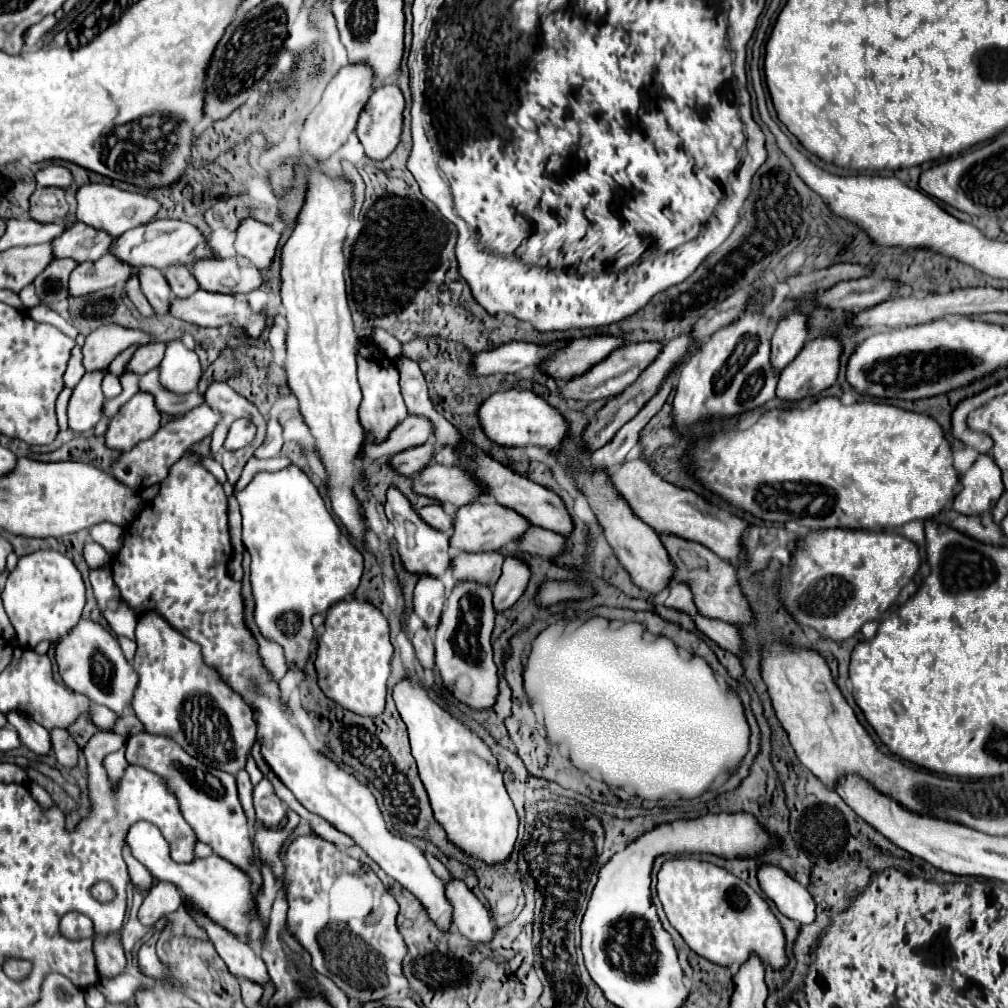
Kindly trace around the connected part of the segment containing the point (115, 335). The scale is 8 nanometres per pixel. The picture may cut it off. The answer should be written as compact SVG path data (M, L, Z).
M118 324L100 326L86 336L86 342L82 346L82 364L86 372L106 368L122 350L140 346L142 342L150 342L148 332L144 330L132 330Z

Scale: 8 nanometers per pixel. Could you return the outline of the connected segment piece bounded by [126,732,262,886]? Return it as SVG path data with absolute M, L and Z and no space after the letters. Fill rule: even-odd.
M148 732L128 738L126 760L128 764L138 764L158 774L164 780L166 788L176 796L180 814L196 832L198 840L212 846L218 856L224 856L228 862L246 870L256 886L262 884L262 874L256 868L252 868L254 848L248 834L248 826L246 826L246 816L238 800L236 780L232 774L210 768L202 764L200 760L192 758L188 752L184 752L174 740L166 736L154 736Z

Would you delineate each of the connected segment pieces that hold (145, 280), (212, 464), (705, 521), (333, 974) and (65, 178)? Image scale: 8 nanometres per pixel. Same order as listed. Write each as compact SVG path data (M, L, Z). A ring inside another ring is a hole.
M138 266L138 280L142 294L148 298L156 314L168 314L170 288L164 280L164 274L154 266Z
M204 458L202 460L202 464L216 476L216 480L220 482L220 484L224 484L226 482L226 474L224 474L224 468L222 468L222 464L218 462L218 460L214 460L214 458Z
M628 454L626 462L610 474L612 488L626 500L626 504L632 508L632 512L648 524L658 536L676 536L682 540L692 540L708 550L712 550L716 556L730 560L742 558L744 548L740 546L742 530L746 530L746 522L726 510L714 508L704 498L698 498L690 490L676 488L662 480L658 474L650 470L646 462L642 462L638 456Z
M300 836L296 838L288 852L288 866L284 884L288 884L288 928L292 934L308 948L312 956L312 966L316 972L328 976L336 986L340 986L350 1000L360 1004L382 1000L394 992L408 990L408 982L404 980L400 960L404 958L404 940L396 928L396 900L386 892L380 878L364 864L358 864L346 852L338 850L334 844L314 838L314 836Z
M58 164L42 168L40 172L36 172L34 178L38 186L56 186L56 188L66 188L72 182L72 174L64 166L58 166Z

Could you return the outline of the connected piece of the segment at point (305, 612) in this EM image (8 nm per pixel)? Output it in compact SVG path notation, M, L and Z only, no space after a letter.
M288 466L288 468L280 470L280 472L260 472L260 474L256 474L242 492L236 492L236 498L238 498L238 504L240 504L240 512L242 512L242 542L244 542L246 550L252 556L252 564L250 564L250 586L252 586L252 596L254 596L254 620L256 620L256 626L258 626L260 634L266 640L272 640L272 642L276 642L276 644L282 646L286 664L288 666L294 664L304 674L304 666L306 666L306 662L310 658L310 644L312 644L312 638L314 638L314 628L312 628L312 622L310 620L312 620L314 614L324 614L332 604L342 602L342 600L346 600L346 598L352 596L352 592L360 584L360 576L362 576L362 570L364 570L362 554L352 544L352 540L346 534L342 534L342 530L334 522L332 514L326 510L326 504L324 504L322 496L318 494L316 486L310 482L310 478L298 466Z

